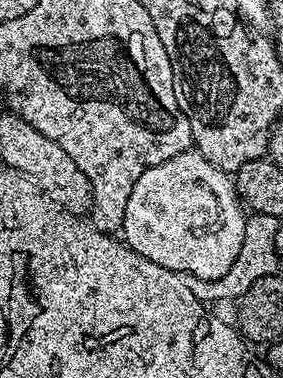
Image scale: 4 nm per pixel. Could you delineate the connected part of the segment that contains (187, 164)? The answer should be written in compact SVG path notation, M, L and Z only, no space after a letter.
M188 150L161 162L157 166L146 168L141 174L141 178L137 178L137 182L133 182L133 194L129 194L129 206L125 206L121 236L128 248L132 248L134 252L141 254L141 258L149 258L149 262L157 262L157 266L165 266L165 270L186 274L188 277L213 281L221 279L223 275L229 273L230 267L237 262L237 256L242 248L242 239L245 238L245 228L245 212L235 195L228 173L221 171L217 166L213 166L200 152Z

